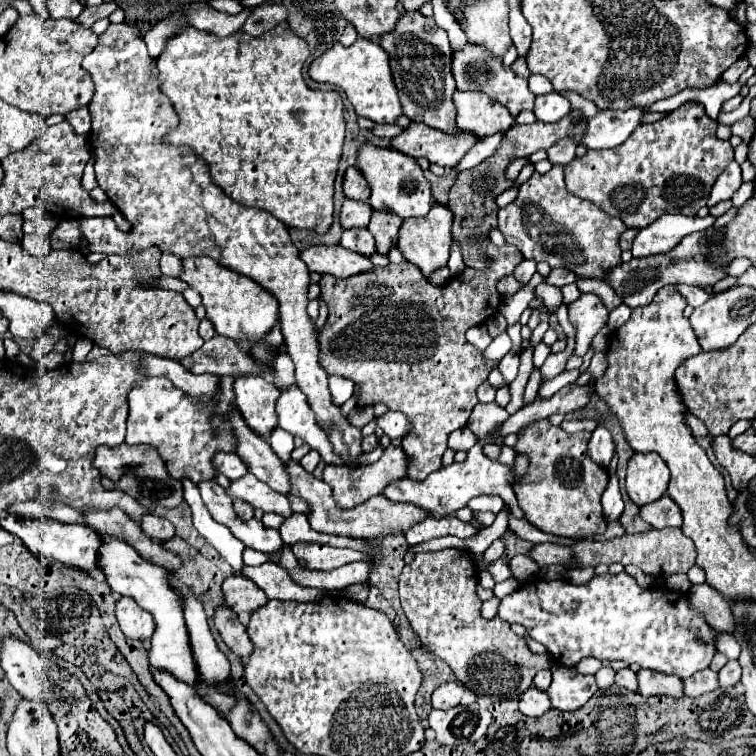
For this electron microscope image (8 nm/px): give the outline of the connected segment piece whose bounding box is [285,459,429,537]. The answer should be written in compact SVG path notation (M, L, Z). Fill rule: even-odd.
M289 461L289 465L285 467L291 473L291 483L293 483L293 495L303 497L305 501L311 503L313 511L309 515L309 525L315 531L321 533L335 533L335 535L351 535L351 537L379 537L379 535L387 535L387 533L395 533L395 531L407 531L415 521L421 521L427 515L427 511L411 505L411 503L395 503L389 501L385 495L375 495L369 501L365 501L359 507L353 509L341 509L333 495L331 495L331 487L323 481L317 481L311 473L307 473L297 461Z

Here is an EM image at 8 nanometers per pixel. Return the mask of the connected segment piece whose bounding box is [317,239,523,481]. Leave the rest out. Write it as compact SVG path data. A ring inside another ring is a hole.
M471 239L491 259L491 265L485 271L477 271L465 267L459 277L453 277L447 285L435 287L431 285L419 269L411 263L375 267L371 273L361 273L359 277L349 277L347 281L339 281L331 275L321 277L321 297L327 301L329 317L323 329L317 329L319 341L319 365L327 375L347 377L359 387L357 405L377 405L383 403L393 411L401 411L413 423L413 433L406 435L401 446L409 459L407 475L409 479L425 479L429 473L441 469L441 457L447 449L449 433L463 429L469 421L469 415L477 401L477 387L485 383L497 363L485 361L483 353L469 345L465 339L465 331L473 325L485 323L487 318L497 312L501 303L501 295L495 285L499 279L513 273L513 269L523 261L523 255L513 247L495 247L487 239Z

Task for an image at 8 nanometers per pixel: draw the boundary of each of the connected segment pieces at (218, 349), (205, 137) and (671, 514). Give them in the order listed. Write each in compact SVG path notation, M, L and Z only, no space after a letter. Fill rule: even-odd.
M215 335L205 341L201 349L197 349L191 357L183 357L179 361L191 373L213 373L213 375L245 375L257 373L263 377L273 375L273 367L257 365L249 353L237 349L237 343L229 337Z
M187 27L181 35L171 37L167 41L165 51L157 59L157 69L159 69L159 81L163 83L161 89L171 99L171 103L179 115L179 129L171 131L171 137L167 137L167 141L171 141L171 145L187 145L195 153L199 153L199 157L203 157L209 163L213 183L217 187L221 187L233 201L237 201L245 207L263 209L263 211L271 213L273 217L277 217L287 227L307 229L307 231L315 231L317 235L325 235L333 225L333 191L335 191L333 185L335 185L337 167L339 167L343 141L345 141L345 119L343 119L343 101L337 91L315 91L305 85L301 69L303 69L303 63L307 61L307 57L309 57L307 43L301 37L297 37L289 27L275 29L275 33L267 33L267 37L257 37L257 39L247 37L247 33L233 33L225 39L219 39L213 33L199 31L195 27Z
M661 497L659 501L641 507L641 517L647 521L653 529L663 529L663 527L681 527L681 513L675 501L669 497Z

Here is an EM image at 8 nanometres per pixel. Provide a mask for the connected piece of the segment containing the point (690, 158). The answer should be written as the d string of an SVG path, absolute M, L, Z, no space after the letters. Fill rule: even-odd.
M685 103L667 117L663 117L661 121L639 125L623 145L615 149L587 151L585 157L573 159L565 167L567 189L577 197L595 203L605 213L619 217L625 223L625 227L633 227L633 229L643 229L665 213L697 215L697 211L707 205L707 197L715 179L733 161L731 143L719 141L715 137L715 129L717 123L705 115L703 105Z

